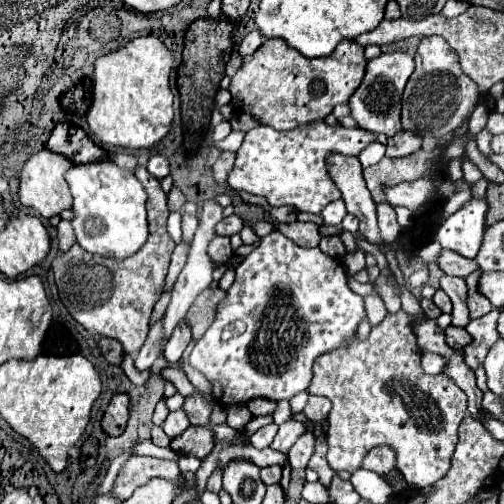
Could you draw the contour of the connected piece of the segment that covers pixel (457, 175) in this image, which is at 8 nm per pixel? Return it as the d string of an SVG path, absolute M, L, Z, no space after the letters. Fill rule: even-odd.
M464 156L455 158L451 160L450 163L448 164L448 176L452 181L457 181L463 178L461 163L465 158L466 157Z

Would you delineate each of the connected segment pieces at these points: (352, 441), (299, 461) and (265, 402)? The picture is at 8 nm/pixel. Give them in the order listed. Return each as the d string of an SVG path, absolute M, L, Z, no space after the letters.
M403 309L397 311L395 315L387 313L387 317L385 317L377 327L371 327L367 339L359 339L359 337L355 335L353 341L349 341L349 345L345 345L343 349L333 349L333 353L323 353L323 355L313 363L313 381L309 383L307 393L311 393L311 395L325 395L325 397L331 401L331 405L333 405L331 411L329 411L329 417L327 417L327 421L329 421L329 427L327 427L327 445L329 445L327 463L329 463L329 467L331 467L333 471L341 471L341 469L345 469L345 471L349 471L349 473L357 471L357 469L361 467L361 463L363 463L367 451L369 451L371 447L377 447L377 445L391 445L391 447L397 451L397 467L399 467L399 471L403 473L403 477L405 477L405 481L409 483L411 489L421 489L421 487L425 487L425 485L433 485L433 483L437 483L441 477L445 477L445 473L449 471L449 467L451 467L451 455L453 455L455 445L457 445L457 427L459 427L459 423L463 421L465 411L467 411L467 397L465 397L465 393L463 393L449 377L445 377L445 375L427 375L427 373L421 369L421 363L419 363L421 353L419 353L419 347L417 347L417 337L415 337L415 333L413 333L413 329L411 329L411 321L413 321L413 317L409 317L409 313L405 313Z
M303 433L295 445L289 449L289 465L293 471L303 471L307 467L307 461L309 457L313 455L313 449L315 449L315 437L313 433Z
M251 399L251 401L247 403L247 407L249 407L249 411L251 411L253 415L271 415L271 413L275 411L277 403L271 401L271 399Z

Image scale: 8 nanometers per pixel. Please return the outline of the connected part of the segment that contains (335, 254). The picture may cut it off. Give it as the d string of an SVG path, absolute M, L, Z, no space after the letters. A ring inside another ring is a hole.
M325 237L325 239L321 239L319 249L321 249L325 255L333 257L333 259L343 259L343 255L345 255L345 247L343 247L341 237Z

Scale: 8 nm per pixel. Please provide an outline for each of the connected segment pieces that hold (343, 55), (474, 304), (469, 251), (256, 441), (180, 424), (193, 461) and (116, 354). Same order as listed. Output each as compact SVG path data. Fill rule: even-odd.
M267 39L249 57L231 79L231 107L235 113L249 113L261 125L277 131L289 131L297 125L327 117L335 105L347 103L365 75L367 59L363 47L353 41L341 41L337 49L321 59L307 59L291 49L283 39Z
M481 269L473 271L469 277L467 277L467 285L469 285L469 311L471 311L471 319L477 319L477 317L483 317L487 315L493 305L489 305L489 301L485 301L485 297L477 291L477 279L481 277Z
M469 199L437 229L437 241L443 249L451 249L463 257L475 259L485 231L485 199Z
M275 423L265 425L265 427L257 429L257 431L249 437L249 443L251 443L255 449L265 449L265 447L269 447L269 441L273 441L275 433L277 433L277 425L275 425Z
M177 409L177 411L171 411L171 413L167 415L167 419L165 419L165 423L163 423L163 431L173 439L173 437L177 437L179 433L183 433L189 425L191 425L191 423L189 423L185 411L183 411L183 409Z
M182 455L177 464L181 472L195 472L200 467L201 461L191 455Z
M101 337L97 343L99 343L99 349L101 349L103 357L105 357L111 365L119 365L119 363L121 363L123 347L121 347L119 341L115 341L115 339L107 339L107 337Z

